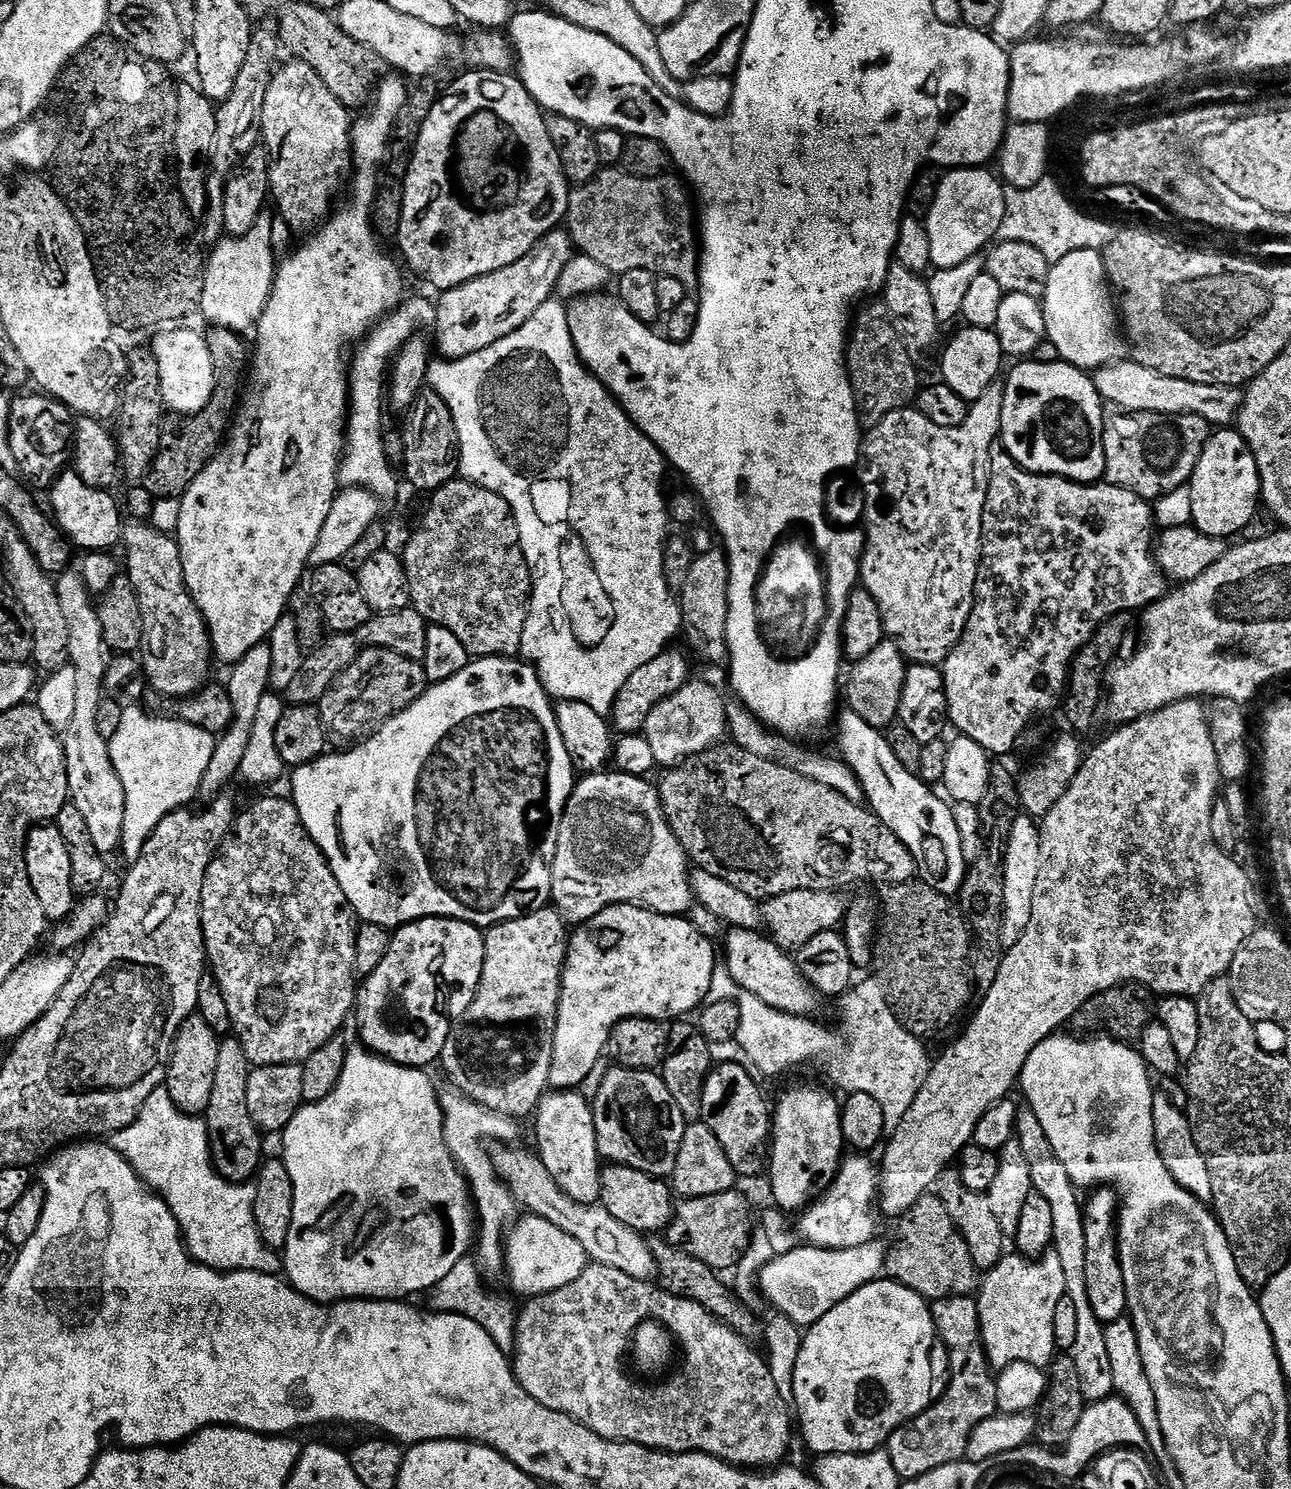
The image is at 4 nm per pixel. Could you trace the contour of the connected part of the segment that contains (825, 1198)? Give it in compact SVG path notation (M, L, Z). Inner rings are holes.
M852 1154L841 1163L836 1179L828 1187L827 1192L815 1202L803 1209L800 1220L800 1236L805 1245L813 1248L857 1248L863 1244L869 1244L877 1239L876 1212L878 1216L878 1197L880 1194L880 1173L877 1165L868 1161L869 1157L864 1154Z

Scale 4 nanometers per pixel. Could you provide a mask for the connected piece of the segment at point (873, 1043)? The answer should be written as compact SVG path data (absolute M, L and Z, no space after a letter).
M723 962L717 963L714 978L710 978L708 1000L736 1001L740 1011L740 1022L736 1031L735 1043L740 1044L741 1050L744 1051L745 1058L743 1057L743 1059L761 1077L763 1077L762 1075L780 1076L783 1072L790 1071L795 1064L808 1064L811 1060L817 1060L828 1071L829 1078L841 1088L841 1093L870 1094L870 1098L874 1098L878 1102L878 1106L882 1106L882 1118L886 1118L884 1131L888 1134L895 1132L897 1126L902 1122L902 1118L906 1118L906 1110L910 1110L910 1106L914 1106L914 1098L918 1098L918 1090L922 1090L934 1063L933 1057L931 1055L928 1057L928 1052L924 1049L927 1048L925 1041L910 1034L910 1030L906 1030L906 1026L902 1026L902 1022L898 1022L888 1001L886 990L876 978L864 980L861 984L860 981L853 983L852 987L839 997L840 1029L832 1028L829 1032L826 1025L819 1024L819 1019L791 1016L782 1010L774 1010L770 1006L766 1006L766 1002L762 1002L762 998L754 998L754 994L742 990L742 986L738 986L738 982L734 982L734 978L730 976L728 965Z

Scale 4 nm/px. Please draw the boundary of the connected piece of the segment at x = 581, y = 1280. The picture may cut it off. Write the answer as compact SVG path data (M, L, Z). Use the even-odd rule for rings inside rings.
M592 1262L581 1276L574 1278L574 1282L570 1282L570 1286L562 1286L562 1290L554 1290L541 1296L525 1299L523 1304L516 1317L514 1371L522 1390L526 1390L526 1394L530 1394L530 1398L534 1398L534 1402L542 1402L542 1406L566 1414L571 1420L585 1424L594 1434L598 1434L604 1440L612 1440L616 1444L637 1444L643 1448L651 1448L654 1452L671 1452L673 1454L701 1452L707 1456L724 1460L728 1464L735 1464L736 1467L745 1470L772 1470L783 1461L780 1459L787 1454L788 1447L792 1444L792 1432L794 1436L794 1416L790 1411L789 1404L782 1398L782 1394L778 1394L778 1386L774 1386L774 1378L768 1368L767 1359L761 1353L759 1356L752 1349L755 1347L749 1341L743 1340L737 1332L730 1330L730 1326L714 1319L705 1308L698 1306L698 1302L670 1294L663 1287L647 1280L630 1278L630 1274L622 1274L622 1270L614 1270L614 1266L602 1266ZM648 1320L655 1320L657 1324L663 1324L678 1341L682 1360L684 1356L684 1365L681 1366L680 1372L673 1371L671 1375L659 1382L645 1382L633 1375L631 1371L629 1371L630 1373L624 1372L624 1360L626 1364L626 1357L630 1352L630 1341L638 1330L638 1326L642 1326Z

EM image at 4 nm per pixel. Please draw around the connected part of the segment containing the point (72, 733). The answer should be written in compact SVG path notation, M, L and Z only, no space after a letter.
M68 570L56 580L58 603L66 617L70 630L70 666L78 674L78 695L74 706L74 718L70 726L63 729L62 743L68 775L70 802L86 817L86 826L94 837L98 854L106 858L119 853L122 848L122 834L126 822L126 790L114 762L110 758L108 740L98 734L98 706L106 699L104 676L110 661L110 645L104 641L104 627L94 597L89 592L79 571Z

